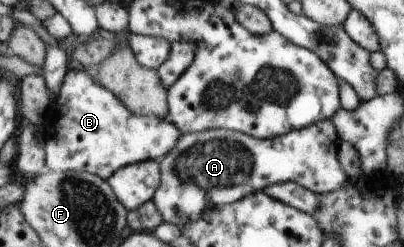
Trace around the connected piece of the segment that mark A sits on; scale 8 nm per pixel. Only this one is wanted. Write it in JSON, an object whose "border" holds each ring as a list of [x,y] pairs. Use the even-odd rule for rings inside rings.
{"border":[[[331,119],[275,139],[259,139],[232,129],[185,133],[180,139],[180,144],[167,157],[159,160],[163,167],[162,186],[156,193],[154,202],[163,216],[164,223],[183,228],[191,222],[198,222],[211,210],[226,204],[236,204],[278,183],[297,182],[321,196],[332,194],[352,182],[342,170],[339,160],[341,142],[335,122]]]}

